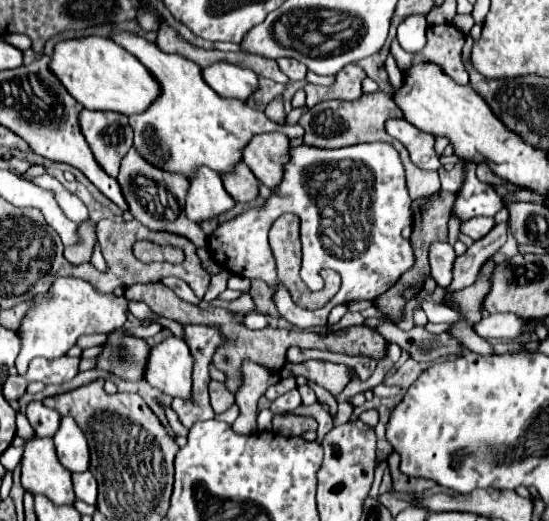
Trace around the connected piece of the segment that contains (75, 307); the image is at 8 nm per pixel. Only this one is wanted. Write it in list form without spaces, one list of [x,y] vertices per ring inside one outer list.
[[[59,277],[45,295],[33,297],[37,305],[27,313],[21,323],[19,337],[23,341],[21,353],[17,357],[17,371],[27,373],[27,365],[35,357],[55,359],[65,355],[81,335],[109,333],[123,327],[127,321],[127,299],[115,293],[99,293],[89,281],[77,277]]]

